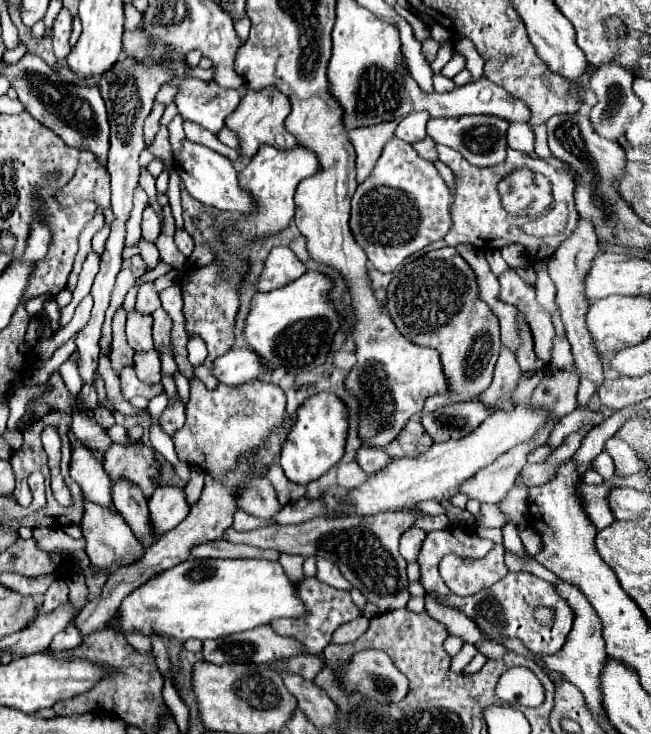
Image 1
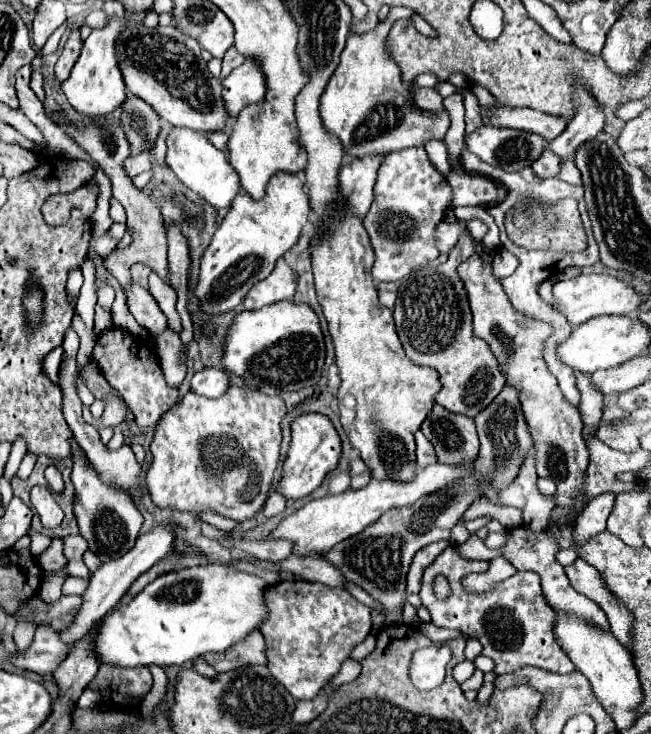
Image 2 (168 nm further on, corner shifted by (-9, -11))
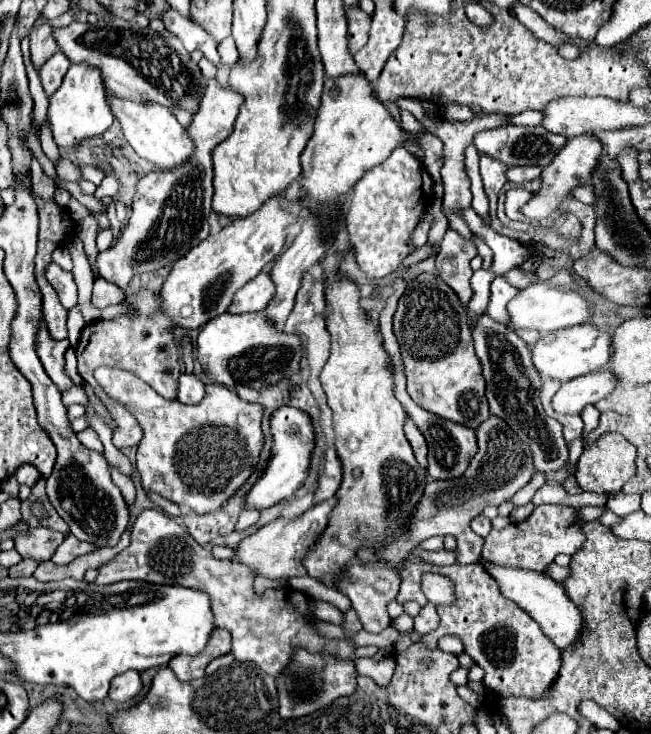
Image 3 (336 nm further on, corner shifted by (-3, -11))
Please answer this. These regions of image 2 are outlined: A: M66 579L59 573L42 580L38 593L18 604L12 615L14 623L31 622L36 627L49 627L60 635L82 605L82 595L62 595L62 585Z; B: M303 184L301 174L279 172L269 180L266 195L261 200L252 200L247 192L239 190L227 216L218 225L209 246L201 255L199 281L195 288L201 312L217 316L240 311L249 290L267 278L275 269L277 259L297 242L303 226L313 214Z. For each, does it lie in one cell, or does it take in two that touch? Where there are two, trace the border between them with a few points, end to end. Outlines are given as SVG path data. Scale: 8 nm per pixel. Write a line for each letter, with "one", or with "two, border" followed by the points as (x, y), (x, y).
A: two, border (38, 592), (48, 603), (55, 601), (61, 594)
B: one

